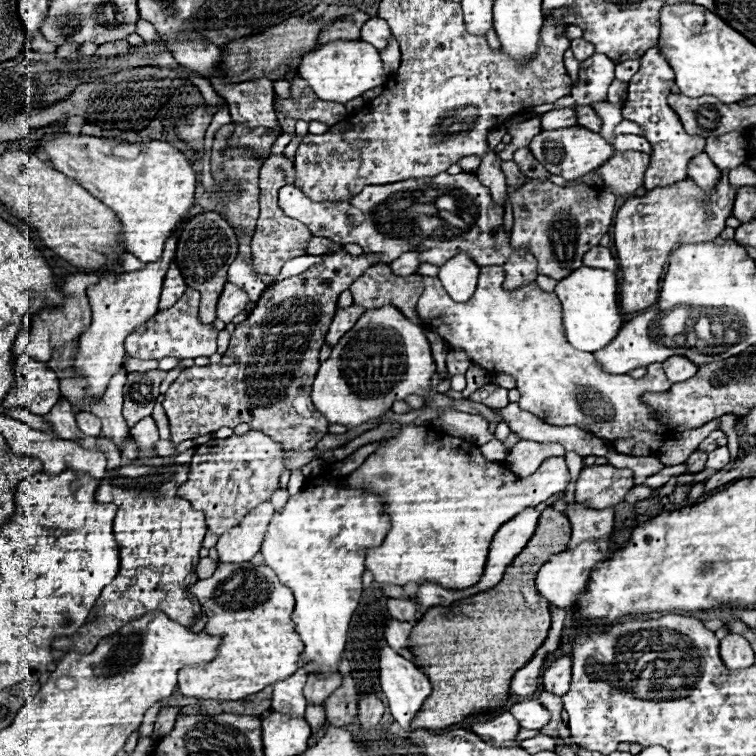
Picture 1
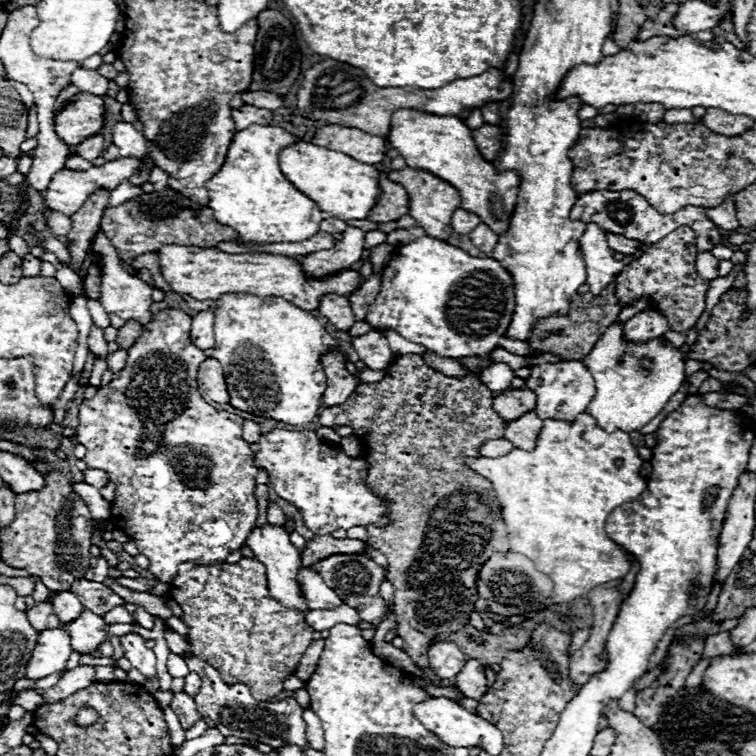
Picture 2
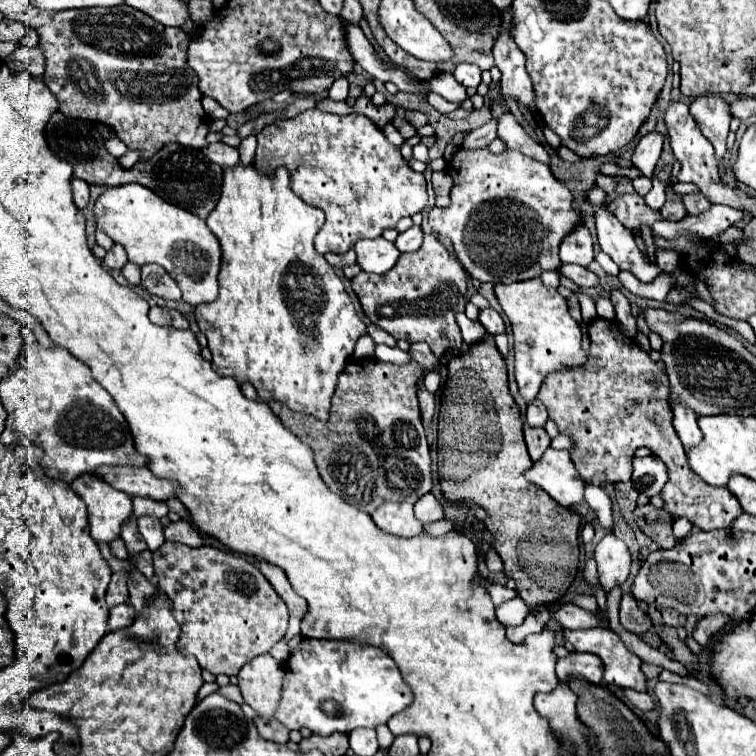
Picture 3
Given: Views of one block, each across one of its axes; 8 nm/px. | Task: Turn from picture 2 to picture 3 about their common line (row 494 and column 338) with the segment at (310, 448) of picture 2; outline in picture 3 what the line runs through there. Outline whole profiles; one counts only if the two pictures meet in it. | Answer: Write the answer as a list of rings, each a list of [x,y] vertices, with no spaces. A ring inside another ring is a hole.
[[[242,164],[234,166],[234,168],[224,168],[224,182],[222,182],[222,196],[220,202],[216,204],[216,208],[210,212],[210,216],[206,218],[208,228],[212,230],[212,234],[218,238],[220,246],[222,246],[222,266],[220,266],[220,274],[218,274],[218,298],[214,302],[206,302],[206,304],[198,304],[194,306],[194,316],[198,322],[200,332],[208,338],[208,348],[212,352],[212,366],[216,374],[222,376],[232,376],[236,382],[244,384],[250,382],[256,388],[256,394],[262,402],[268,400],[276,400],[286,404],[290,410],[314,416],[318,420],[328,420],[328,410],[330,410],[330,398],[336,390],[336,382],[338,382],[338,374],[342,374],[342,370],[346,368],[346,362],[350,360],[352,352],[354,352],[354,344],[356,340],[366,334],[366,326],[364,322],[358,318],[348,294],[344,292],[344,284],[342,280],[334,274],[334,268],[324,260],[322,254],[318,254],[314,250],[314,236],[316,232],[322,228],[324,224],[324,214],[322,210],[318,210],[316,206],[306,204],[302,198],[298,198],[292,190],[290,190],[290,176],[286,168],[276,170],[274,178],[258,174],[254,166],[244,168]]]

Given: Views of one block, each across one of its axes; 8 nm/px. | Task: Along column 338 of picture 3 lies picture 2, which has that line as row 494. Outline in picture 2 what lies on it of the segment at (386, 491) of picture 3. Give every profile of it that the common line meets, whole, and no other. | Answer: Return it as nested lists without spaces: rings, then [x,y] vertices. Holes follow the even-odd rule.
[[[404,354],[396,358],[392,370],[380,382],[360,384],[350,394],[346,404],[340,404],[338,408],[324,408],[320,414],[320,426],[350,426],[358,436],[362,436],[362,442],[366,444],[364,458],[368,462],[366,486],[390,502],[390,524],[370,524],[366,544],[380,550],[388,558],[388,580],[394,586],[396,630],[404,640],[404,652],[418,668],[424,670],[424,676],[430,678],[434,686],[456,688],[454,682],[442,680],[434,674],[428,662],[428,648],[470,622],[474,602],[478,600],[476,578],[480,568],[494,552],[510,552],[508,530],[492,482],[478,476],[464,464],[466,458],[480,456],[480,448],[486,440],[504,438],[506,422],[492,408],[492,392],[476,376],[450,378],[426,366],[422,356]]]

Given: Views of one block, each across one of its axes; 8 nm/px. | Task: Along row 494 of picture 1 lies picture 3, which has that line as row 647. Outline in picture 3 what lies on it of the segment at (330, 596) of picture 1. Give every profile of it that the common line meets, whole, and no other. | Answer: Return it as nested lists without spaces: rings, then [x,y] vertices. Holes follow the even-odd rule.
[[[304,638],[284,662],[284,688],[274,718],[288,730],[308,728],[312,734],[352,732],[359,726],[376,728],[412,702],[396,662],[380,648],[362,640]]]

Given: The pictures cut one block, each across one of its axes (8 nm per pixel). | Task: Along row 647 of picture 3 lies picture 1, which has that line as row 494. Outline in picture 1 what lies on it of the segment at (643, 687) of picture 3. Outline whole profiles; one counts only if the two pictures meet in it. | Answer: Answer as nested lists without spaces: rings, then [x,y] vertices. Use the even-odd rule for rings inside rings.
[[[610,464],[606,466],[582,466],[580,470],[580,476],[576,478],[574,482],[574,500],[586,508],[610,508],[610,506],[616,506],[618,502],[624,500],[626,492],[634,486],[634,480],[632,480],[632,470],[626,470],[626,468],[614,468]]]

